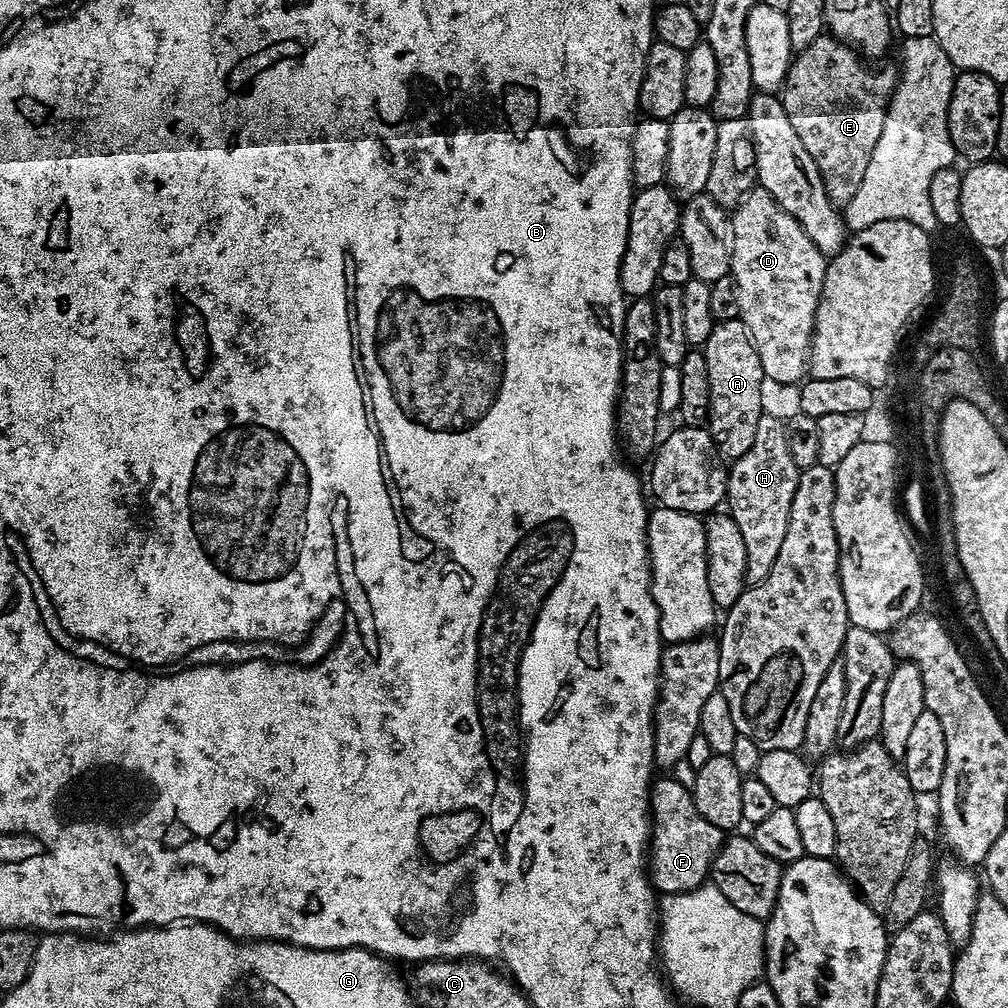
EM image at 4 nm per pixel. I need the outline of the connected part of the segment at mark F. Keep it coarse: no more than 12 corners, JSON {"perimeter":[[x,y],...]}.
{"perimeter":[[650,785],[646,867],[657,893],[701,888],[726,839],[692,789]]}

